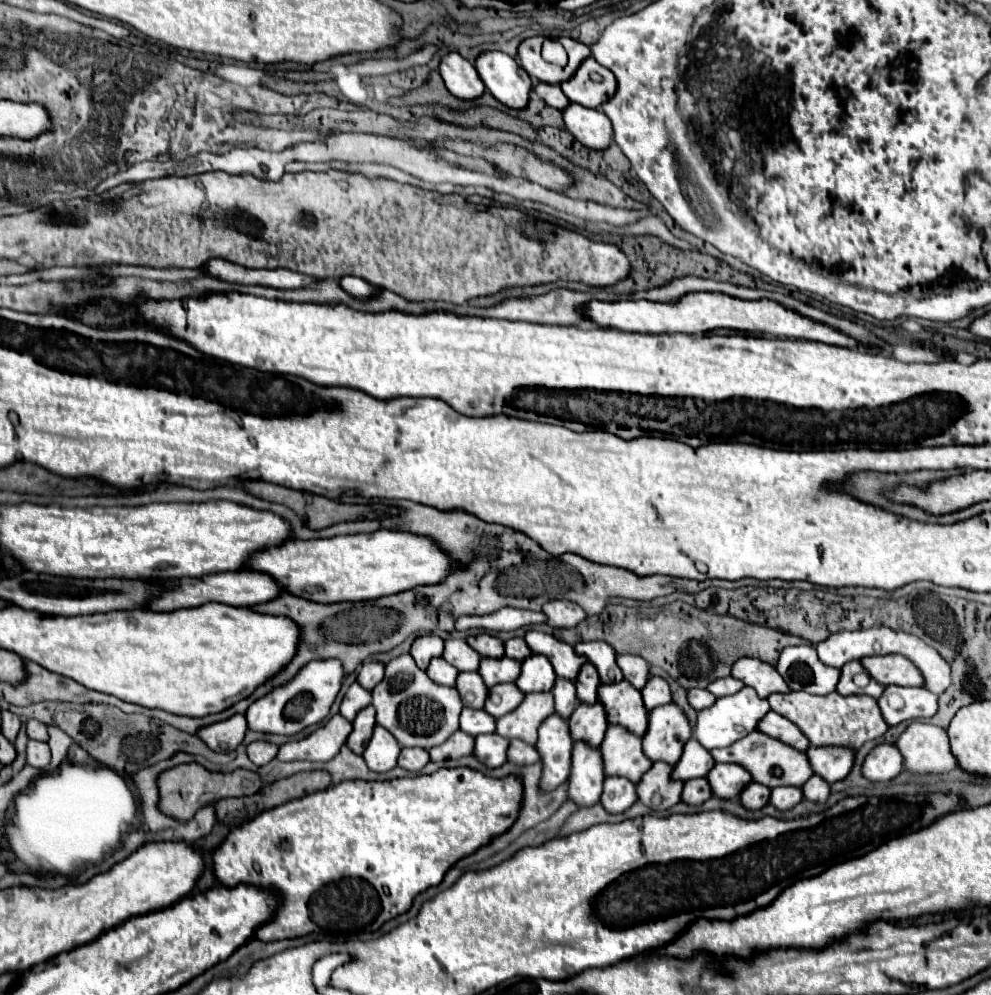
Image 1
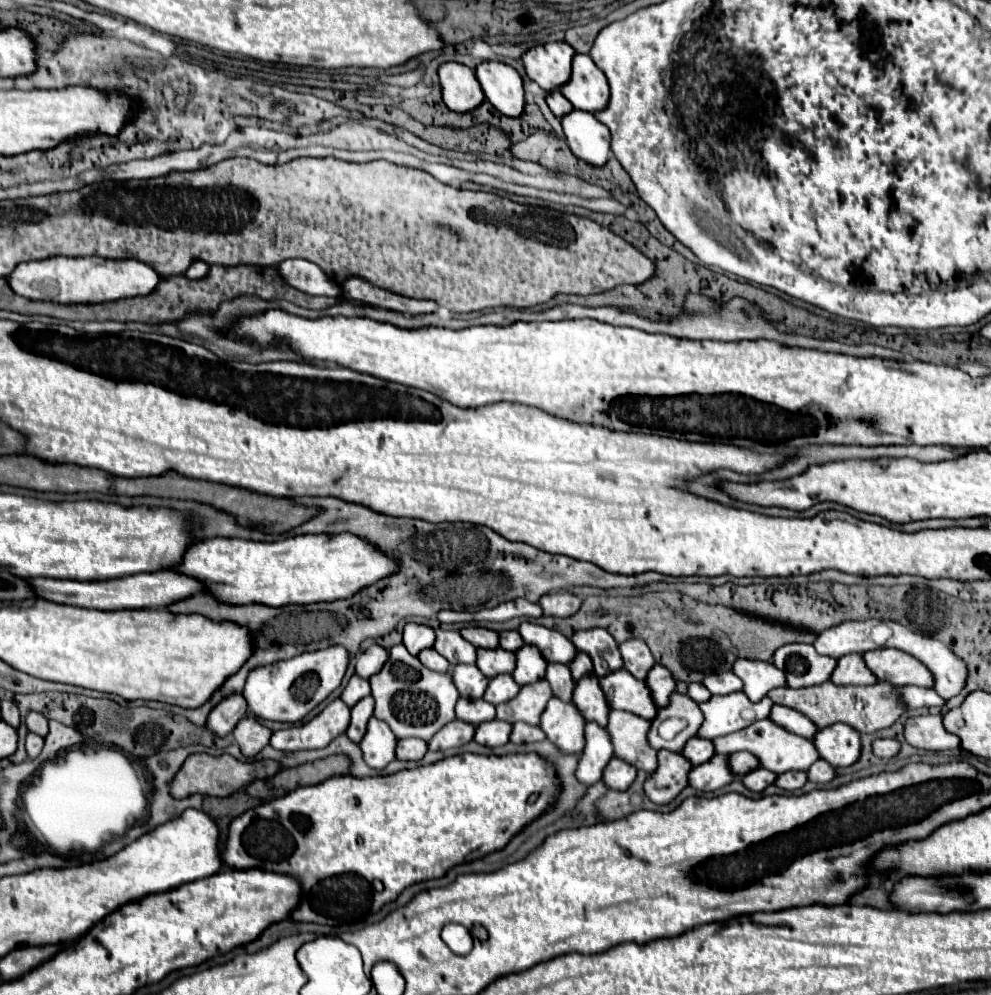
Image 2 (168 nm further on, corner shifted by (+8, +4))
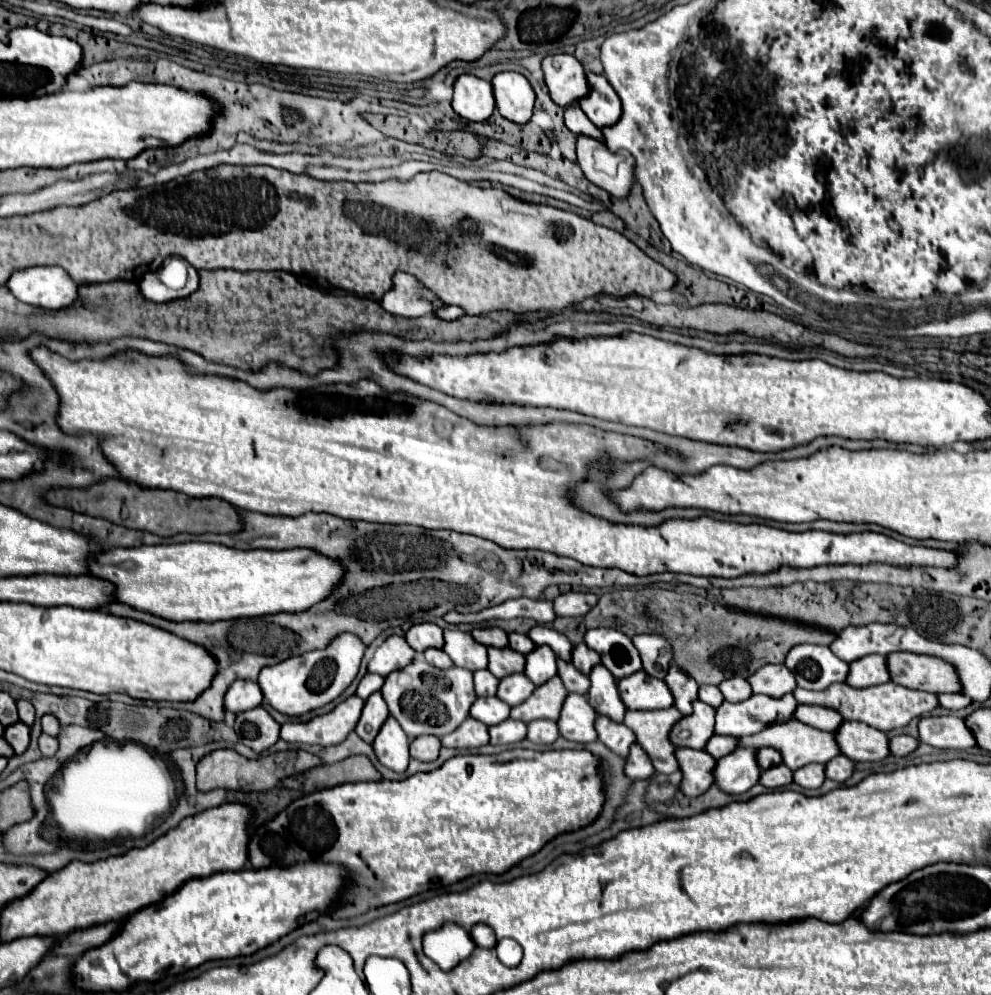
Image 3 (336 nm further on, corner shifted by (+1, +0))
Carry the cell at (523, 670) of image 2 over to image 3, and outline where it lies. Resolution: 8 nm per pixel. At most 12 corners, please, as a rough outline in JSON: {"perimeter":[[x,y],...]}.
{"perimeter":[[547,645],[527,655],[525,675],[543,685],[557,675],[555,653]]}

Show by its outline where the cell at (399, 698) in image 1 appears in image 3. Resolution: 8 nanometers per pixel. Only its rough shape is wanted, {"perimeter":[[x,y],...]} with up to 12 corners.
{"perimeter":[[421,655],[381,693],[409,739],[469,717],[473,673]]}

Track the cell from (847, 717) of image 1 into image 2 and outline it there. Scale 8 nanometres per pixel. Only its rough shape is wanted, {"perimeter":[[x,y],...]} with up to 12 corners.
{"perimeter":[[894,685],[804,689],[768,697],[818,729],[858,733],[890,727],[904,711]]}

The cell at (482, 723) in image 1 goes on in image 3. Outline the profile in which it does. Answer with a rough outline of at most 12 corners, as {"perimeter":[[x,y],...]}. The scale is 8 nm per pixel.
{"perimeter":[[479,697],[471,717],[491,727],[509,719],[511,707],[499,697]]}

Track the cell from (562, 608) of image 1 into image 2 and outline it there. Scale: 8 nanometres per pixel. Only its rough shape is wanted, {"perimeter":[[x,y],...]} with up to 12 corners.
{"perimeter":[[572,593],[540,597],[544,615],[570,617],[580,609],[580,597]]}

